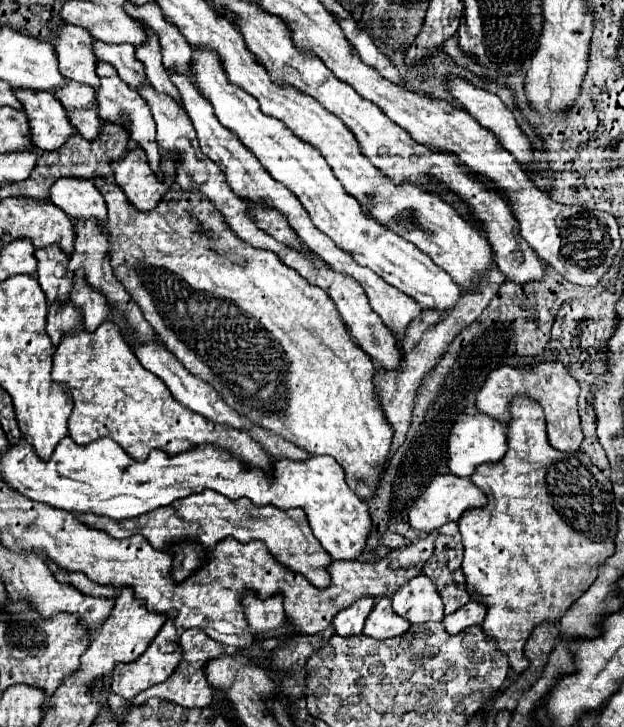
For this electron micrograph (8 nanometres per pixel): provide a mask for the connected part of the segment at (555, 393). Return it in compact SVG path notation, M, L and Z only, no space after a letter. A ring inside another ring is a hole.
M535 362L533 368L513 368L513 366L499 366L493 372L489 372L485 384L481 386L477 394L477 408L499 420L501 424L509 424L509 400L517 394L525 394L533 400L537 400L547 418L547 434L549 442L553 448L563 450L563 452L575 452L581 446L583 432L579 424L579 414L577 414L577 398L579 398L579 384L577 380L567 372L567 368L561 362Z

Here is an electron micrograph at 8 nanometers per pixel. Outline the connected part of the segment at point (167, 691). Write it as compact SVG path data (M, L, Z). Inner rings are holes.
M185 630L183 634L181 634L181 640L179 640L179 644L183 646L183 662L177 666L177 670L165 680L165 682L161 682L161 684L155 684L155 686L151 686L149 690L145 690L145 692L141 692L135 700L133 700L133 704L143 704L147 698L151 698L151 696L157 696L157 698L165 698L165 700L171 700L171 702L175 702L175 704L181 704L181 706L185 706L185 708L203 708L203 706L209 706L211 702L213 702L213 688L209 686L209 682L207 682L207 676L205 676L205 666L207 666L207 662L213 658L213 656L223 656L225 654L225 648L219 644L219 642L215 642L215 640L211 640L203 630Z

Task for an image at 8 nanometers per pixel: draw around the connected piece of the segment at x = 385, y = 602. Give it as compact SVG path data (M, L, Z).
M383 596L377 600L375 608L367 616L363 634L377 638L377 640L385 640L385 638L395 638L395 636L405 634L409 626L411 624L407 624L407 620L403 620L401 616L395 616L391 608L391 598Z

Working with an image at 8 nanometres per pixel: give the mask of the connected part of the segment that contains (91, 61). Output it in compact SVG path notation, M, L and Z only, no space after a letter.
M71 24L55 26L55 38L51 42L57 60L59 72L75 82L89 84L93 88L99 86L99 76L95 72L97 58L93 54L93 40L85 28L75 28Z

